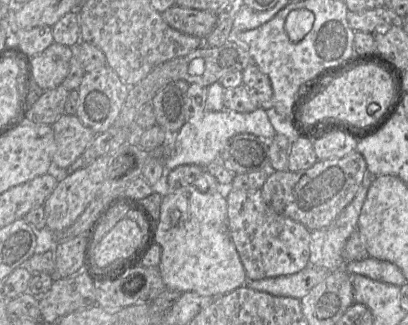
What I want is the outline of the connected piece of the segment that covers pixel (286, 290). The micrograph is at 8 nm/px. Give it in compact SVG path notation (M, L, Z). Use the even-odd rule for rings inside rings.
M369 173L364 177L353 200L341 211L332 223L321 229L311 231L310 257L307 267L291 275L260 280L247 280L244 285L251 289L266 292L274 296L302 299L316 285L321 283L331 271L344 269L347 262L343 258L343 249L350 235L357 230L358 219L372 178L373 177L371 177Z

